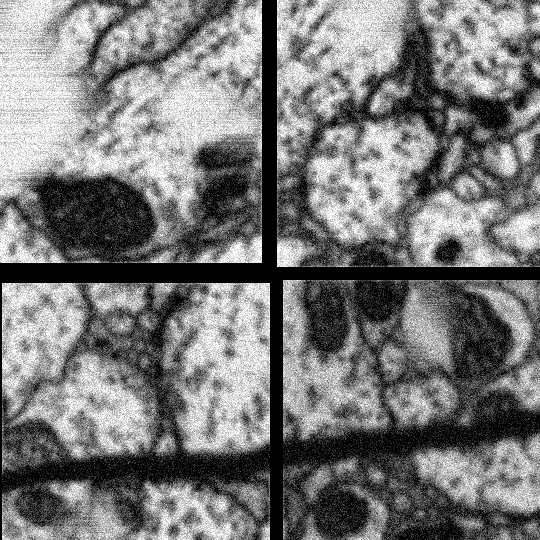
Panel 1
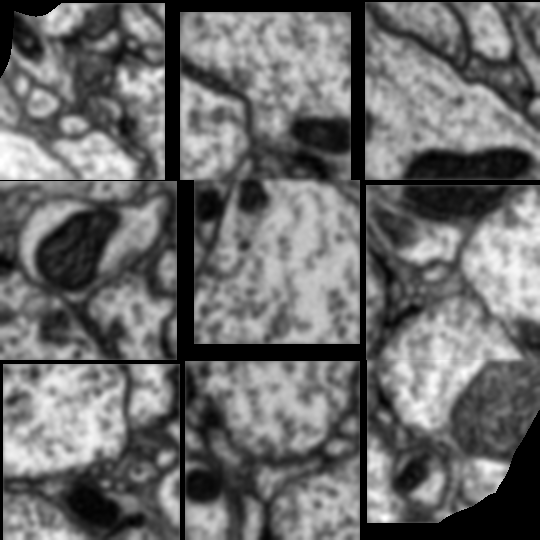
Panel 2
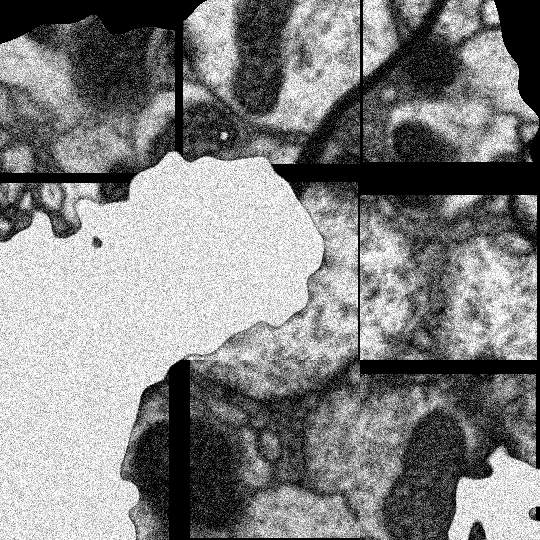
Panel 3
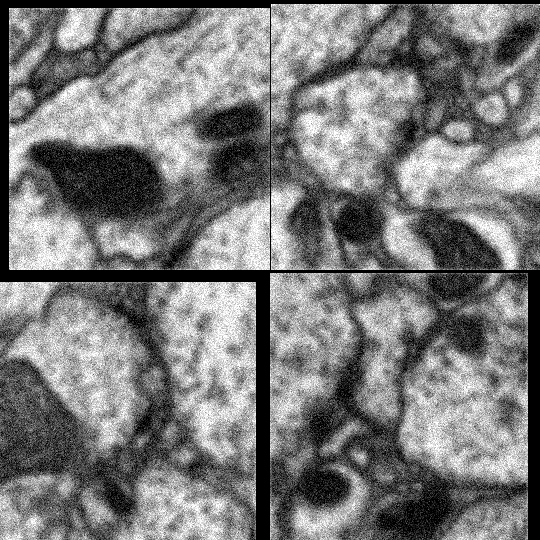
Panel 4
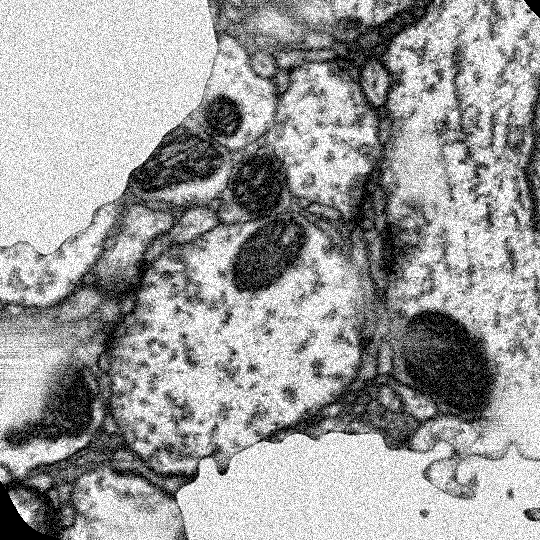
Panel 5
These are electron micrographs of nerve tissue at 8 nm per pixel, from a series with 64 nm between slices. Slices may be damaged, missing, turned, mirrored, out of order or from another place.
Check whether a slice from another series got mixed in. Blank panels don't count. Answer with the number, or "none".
none

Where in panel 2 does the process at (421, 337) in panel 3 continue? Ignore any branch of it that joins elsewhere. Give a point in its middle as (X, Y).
(334, 448)

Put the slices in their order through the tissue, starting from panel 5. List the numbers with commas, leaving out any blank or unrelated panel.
5, 3, 1, 4, 2

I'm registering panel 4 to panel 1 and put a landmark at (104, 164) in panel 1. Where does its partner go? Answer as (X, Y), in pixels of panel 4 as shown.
(117, 137)

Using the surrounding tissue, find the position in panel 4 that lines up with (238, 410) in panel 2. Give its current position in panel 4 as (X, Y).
(290, 410)

